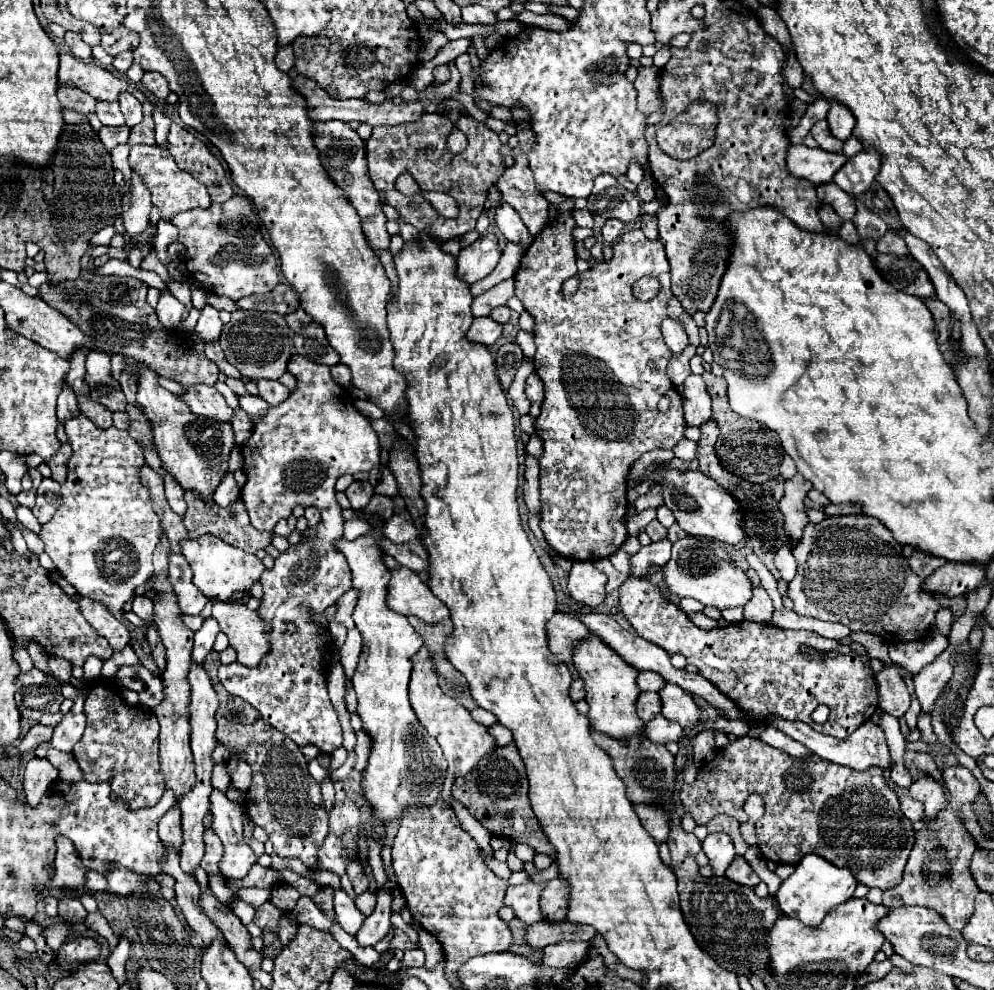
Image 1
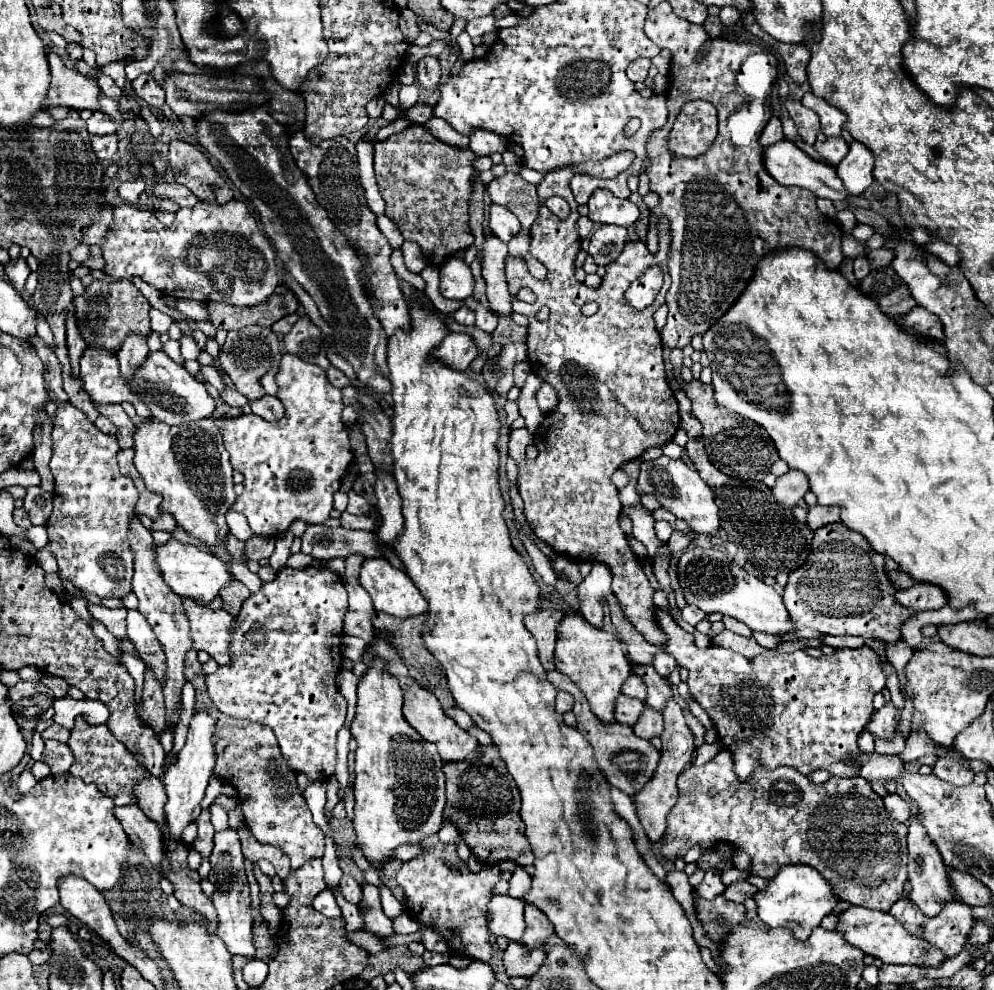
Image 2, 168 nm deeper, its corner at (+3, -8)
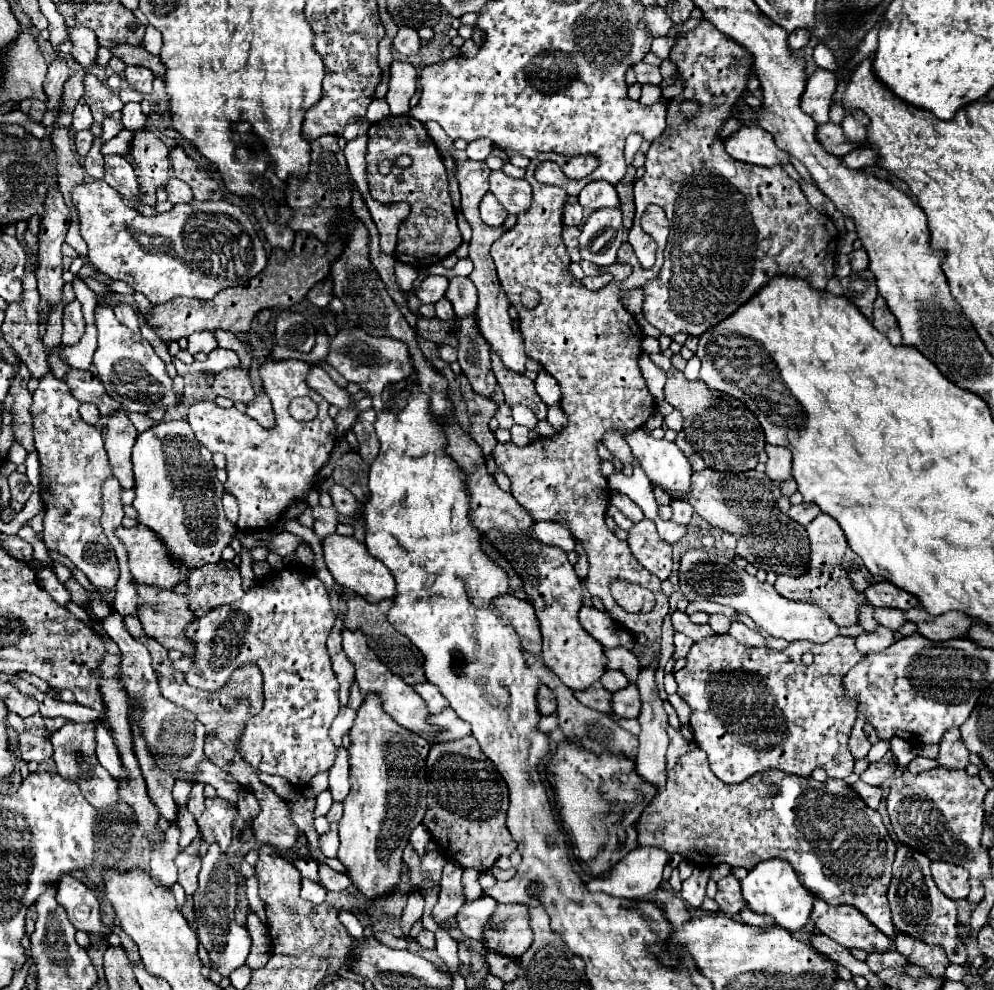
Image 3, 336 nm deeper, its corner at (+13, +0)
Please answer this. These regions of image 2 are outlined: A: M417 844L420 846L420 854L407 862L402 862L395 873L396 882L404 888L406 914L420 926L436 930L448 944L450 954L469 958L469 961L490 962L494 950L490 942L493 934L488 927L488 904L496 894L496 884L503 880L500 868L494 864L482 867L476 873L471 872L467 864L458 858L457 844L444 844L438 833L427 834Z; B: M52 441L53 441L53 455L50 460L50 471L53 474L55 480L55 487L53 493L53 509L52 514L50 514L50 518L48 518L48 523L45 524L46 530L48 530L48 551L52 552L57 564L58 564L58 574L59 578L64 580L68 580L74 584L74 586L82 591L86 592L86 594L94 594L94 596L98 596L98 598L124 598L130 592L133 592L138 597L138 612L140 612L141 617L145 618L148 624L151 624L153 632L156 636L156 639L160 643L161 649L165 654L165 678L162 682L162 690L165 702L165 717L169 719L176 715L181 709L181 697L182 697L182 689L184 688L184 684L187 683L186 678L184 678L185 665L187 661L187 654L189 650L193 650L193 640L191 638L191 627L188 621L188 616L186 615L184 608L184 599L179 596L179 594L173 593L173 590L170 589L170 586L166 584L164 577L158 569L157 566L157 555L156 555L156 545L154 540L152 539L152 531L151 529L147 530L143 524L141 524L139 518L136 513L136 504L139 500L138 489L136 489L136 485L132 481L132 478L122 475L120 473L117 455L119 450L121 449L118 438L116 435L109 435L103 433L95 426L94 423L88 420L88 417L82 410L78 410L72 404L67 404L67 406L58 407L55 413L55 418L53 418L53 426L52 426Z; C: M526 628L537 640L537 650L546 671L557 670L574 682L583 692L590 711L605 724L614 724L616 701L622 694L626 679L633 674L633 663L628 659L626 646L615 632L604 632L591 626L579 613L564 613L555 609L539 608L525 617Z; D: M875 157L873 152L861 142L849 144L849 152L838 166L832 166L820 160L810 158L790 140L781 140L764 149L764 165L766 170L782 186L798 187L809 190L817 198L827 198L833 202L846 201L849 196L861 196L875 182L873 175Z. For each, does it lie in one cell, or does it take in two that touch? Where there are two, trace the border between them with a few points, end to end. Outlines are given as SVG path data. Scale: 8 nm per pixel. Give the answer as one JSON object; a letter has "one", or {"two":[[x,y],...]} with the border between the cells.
{"A":"one","B":{"two":[[136,516],[128,529],[133,554],[133,575],[130,582],[132,591]]},"C":{"two":[[565,613],[556,627],[556,640],[553,651],[556,669]]},"D":{"two":[[836,167],[837,177],[849,195]]}}

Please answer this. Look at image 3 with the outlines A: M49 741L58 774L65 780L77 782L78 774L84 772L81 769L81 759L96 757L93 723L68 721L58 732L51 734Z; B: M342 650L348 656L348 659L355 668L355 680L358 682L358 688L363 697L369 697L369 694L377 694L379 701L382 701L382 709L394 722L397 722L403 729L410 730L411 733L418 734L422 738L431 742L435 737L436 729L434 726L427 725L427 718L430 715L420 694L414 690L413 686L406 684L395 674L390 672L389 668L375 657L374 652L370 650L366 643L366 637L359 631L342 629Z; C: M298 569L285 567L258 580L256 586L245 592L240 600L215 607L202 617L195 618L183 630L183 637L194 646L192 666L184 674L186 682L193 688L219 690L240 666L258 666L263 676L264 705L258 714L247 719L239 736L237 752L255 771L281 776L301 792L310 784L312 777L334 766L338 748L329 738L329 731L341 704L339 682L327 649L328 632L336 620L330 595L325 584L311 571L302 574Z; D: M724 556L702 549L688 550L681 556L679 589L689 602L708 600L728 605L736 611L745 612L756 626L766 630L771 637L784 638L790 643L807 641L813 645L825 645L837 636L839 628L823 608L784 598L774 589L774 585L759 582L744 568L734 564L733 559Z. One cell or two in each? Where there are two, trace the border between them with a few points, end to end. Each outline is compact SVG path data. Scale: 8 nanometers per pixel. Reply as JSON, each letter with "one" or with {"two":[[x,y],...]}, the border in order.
{"A":"one","B":"one","C":"one","D":"one"}

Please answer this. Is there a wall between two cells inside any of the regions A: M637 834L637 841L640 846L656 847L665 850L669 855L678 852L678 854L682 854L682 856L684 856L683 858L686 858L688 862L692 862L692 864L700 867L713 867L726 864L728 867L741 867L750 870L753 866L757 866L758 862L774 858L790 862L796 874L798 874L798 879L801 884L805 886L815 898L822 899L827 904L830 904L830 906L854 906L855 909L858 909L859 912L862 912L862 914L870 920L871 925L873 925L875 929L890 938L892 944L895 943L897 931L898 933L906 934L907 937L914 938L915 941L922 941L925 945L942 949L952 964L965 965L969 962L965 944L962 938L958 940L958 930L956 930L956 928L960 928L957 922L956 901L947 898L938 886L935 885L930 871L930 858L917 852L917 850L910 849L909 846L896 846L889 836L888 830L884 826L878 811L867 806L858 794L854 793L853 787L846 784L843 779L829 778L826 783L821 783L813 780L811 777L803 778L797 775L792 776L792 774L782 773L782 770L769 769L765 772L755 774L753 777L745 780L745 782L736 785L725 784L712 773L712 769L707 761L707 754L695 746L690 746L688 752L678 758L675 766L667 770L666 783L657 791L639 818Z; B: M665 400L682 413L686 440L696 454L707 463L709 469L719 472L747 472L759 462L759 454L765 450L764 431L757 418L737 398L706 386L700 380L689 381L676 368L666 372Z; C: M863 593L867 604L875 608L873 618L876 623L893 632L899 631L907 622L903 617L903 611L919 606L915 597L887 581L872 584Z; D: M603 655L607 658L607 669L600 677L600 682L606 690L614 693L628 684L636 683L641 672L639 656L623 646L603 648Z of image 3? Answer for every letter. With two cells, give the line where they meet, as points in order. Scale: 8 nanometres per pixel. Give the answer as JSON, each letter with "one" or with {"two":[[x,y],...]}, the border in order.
{"A":{"two":[[897,846],[892,862],[891,878],[886,890],[890,923],[895,931]]},"B":"one","C":{"two":[[875,609],[877,607],[895,607],[902,611]]},"D":{"two":[[607,669],[621,671],[631,683]]}}

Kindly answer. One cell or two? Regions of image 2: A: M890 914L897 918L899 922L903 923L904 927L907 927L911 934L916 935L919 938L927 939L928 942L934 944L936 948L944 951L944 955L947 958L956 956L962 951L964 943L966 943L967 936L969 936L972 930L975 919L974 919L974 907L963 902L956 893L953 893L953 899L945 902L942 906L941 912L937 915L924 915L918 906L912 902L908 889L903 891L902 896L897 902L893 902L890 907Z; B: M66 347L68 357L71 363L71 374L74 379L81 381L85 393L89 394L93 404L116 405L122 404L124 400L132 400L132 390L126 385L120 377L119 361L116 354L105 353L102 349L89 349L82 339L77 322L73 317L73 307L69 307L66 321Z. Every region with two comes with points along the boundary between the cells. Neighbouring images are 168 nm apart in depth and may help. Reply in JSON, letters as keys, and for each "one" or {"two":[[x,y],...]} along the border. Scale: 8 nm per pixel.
{"A":"one","B":{"two":[[88,348],[79,359],[79,378]]}}

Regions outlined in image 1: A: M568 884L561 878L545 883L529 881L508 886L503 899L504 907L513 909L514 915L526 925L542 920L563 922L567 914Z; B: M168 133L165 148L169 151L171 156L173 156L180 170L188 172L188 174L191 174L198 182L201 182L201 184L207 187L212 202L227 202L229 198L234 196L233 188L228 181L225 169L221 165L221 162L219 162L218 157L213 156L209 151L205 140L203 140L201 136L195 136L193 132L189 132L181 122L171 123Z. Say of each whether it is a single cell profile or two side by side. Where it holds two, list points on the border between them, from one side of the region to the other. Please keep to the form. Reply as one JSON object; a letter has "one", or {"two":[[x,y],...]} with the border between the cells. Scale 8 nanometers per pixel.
{"A":{"two":[[543,883],[538,897],[538,906],[542,919]]},"B":"one"}

